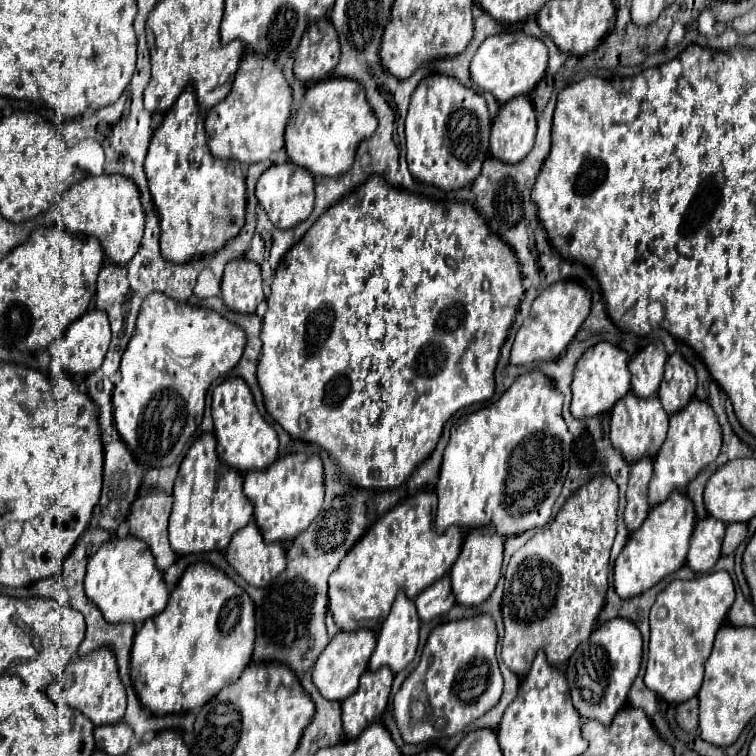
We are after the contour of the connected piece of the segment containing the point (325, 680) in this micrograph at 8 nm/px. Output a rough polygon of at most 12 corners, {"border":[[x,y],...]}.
{"border":[[370,629],[336,633],[312,681],[330,701],[358,687],[376,647]]}

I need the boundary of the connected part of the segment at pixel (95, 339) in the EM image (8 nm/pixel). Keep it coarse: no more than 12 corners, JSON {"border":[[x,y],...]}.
{"border":[[90,309],[48,347],[50,376],[90,375],[110,345],[106,311]]}

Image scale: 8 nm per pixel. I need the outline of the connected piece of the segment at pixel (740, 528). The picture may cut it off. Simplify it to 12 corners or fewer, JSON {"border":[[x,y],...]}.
{"border":[[746,523],[726,527],[722,555],[730,555],[746,539]]}

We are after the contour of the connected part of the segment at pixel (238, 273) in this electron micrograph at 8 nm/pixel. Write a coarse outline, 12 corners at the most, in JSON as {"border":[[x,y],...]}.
{"border":[[246,257],[228,261],[222,299],[236,313],[264,301],[260,267]]}

